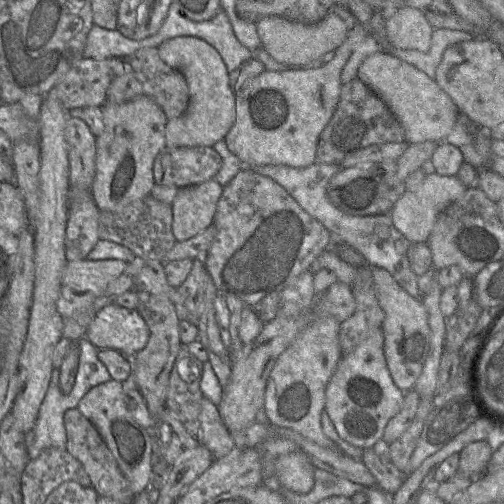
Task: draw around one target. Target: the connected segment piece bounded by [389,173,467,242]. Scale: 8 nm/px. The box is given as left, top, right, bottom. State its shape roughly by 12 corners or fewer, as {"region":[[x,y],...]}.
{"region":[[426,175],[389,215],[410,242],[426,242],[437,216],[467,188]]}

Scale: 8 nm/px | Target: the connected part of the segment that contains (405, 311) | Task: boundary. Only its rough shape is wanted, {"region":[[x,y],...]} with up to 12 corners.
{"region":[[371,266],[386,364],[413,389],[430,347],[422,299]]}

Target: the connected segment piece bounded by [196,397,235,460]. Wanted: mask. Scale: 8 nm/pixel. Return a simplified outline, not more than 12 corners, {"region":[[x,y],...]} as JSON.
{"region":[[206,397],[201,401],[196,438],[215,460],[235,443]]}

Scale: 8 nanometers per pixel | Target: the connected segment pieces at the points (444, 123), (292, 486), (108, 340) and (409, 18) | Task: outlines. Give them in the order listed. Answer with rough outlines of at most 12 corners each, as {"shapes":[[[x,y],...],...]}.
{"shapes":[[[380,50],[358,78],[404,141],[445,142],[460,112],[426,73]],[[299,450],[279,456],[276,477],[301,494],[312,490],[314,468]],[[112,302],[86,338],[135,358],[149,328],[138,310]],[[416,8],[386,20],[392,48],[427,52],[434,28]]]}

